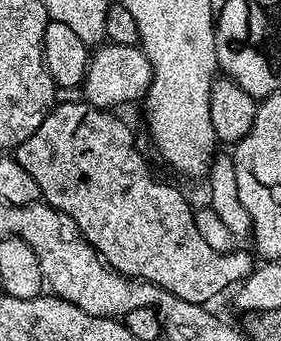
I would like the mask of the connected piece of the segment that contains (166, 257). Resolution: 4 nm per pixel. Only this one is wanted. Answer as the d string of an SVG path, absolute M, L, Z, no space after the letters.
M77 100L78 102L66 102L55 105L48 117L44 120L44 124L40 124L40 128L36 128L36 132L32 132L32 136L28 136L28 140L24 140L16 148L16 157L20 164L24 164L24 168L28 168L28 172L32 172L32 180L36 180L36 184L40 188L42 198L47 206L54 206L58 210L63 210L72 221L78 225L82 237L102 255L103 260L111 266L112 269L118 271L119 274L125 274L127 278L141 278L144 282L151 282L166 290L169 294L176 295L180 300L188 300L192 304L210 304L217 294L222 294L226 289L229 291L235 284L241 283L253 270L256 269L256 258L249 249L239 250L233 249L229 253L213 251L211 245L200 236L200 231L194 223L195 211L188 204L181 189L169 186L166 182L154 178L154 174L150 171L148 163L142 159L142 154L138 151L138 146L134 143L134 134L117 118L117 113L111 112L109 109L100 106L91 106L85 100Z

